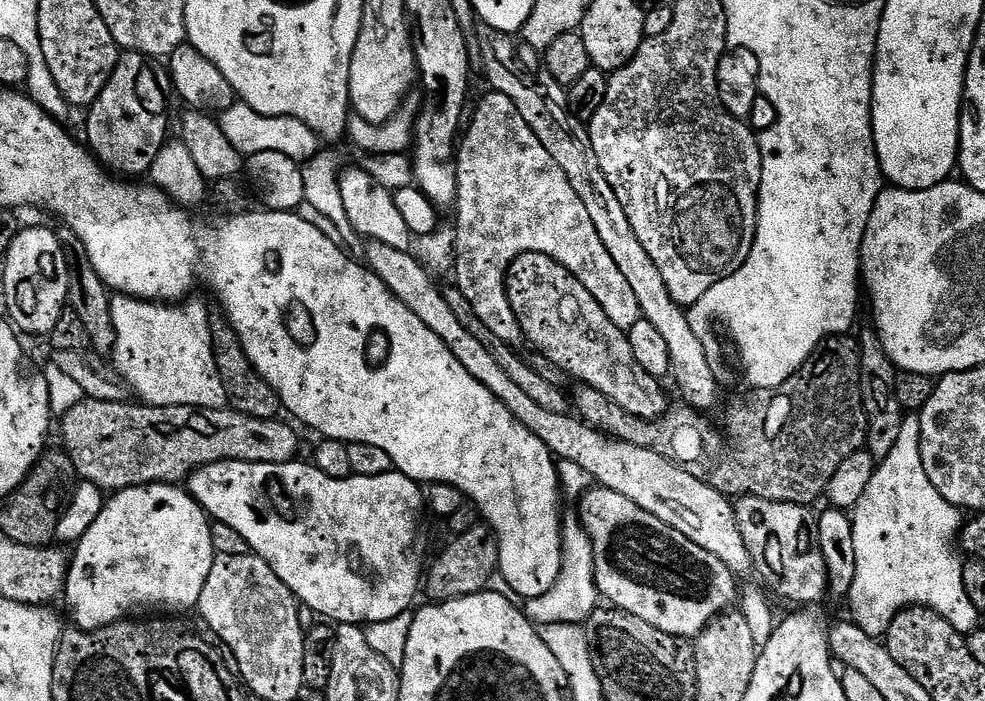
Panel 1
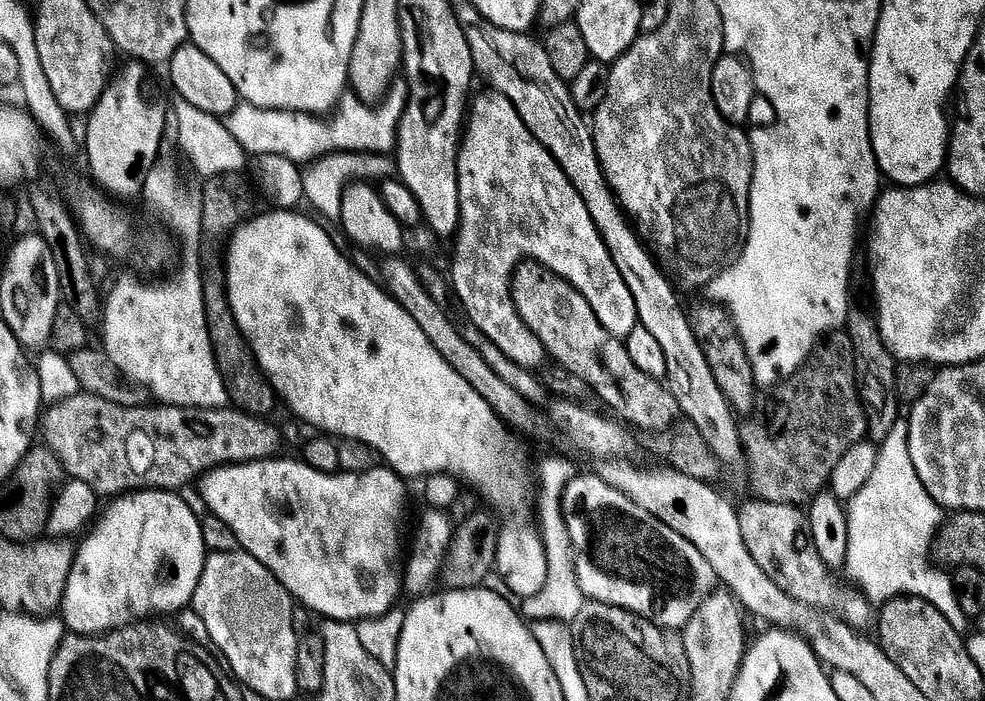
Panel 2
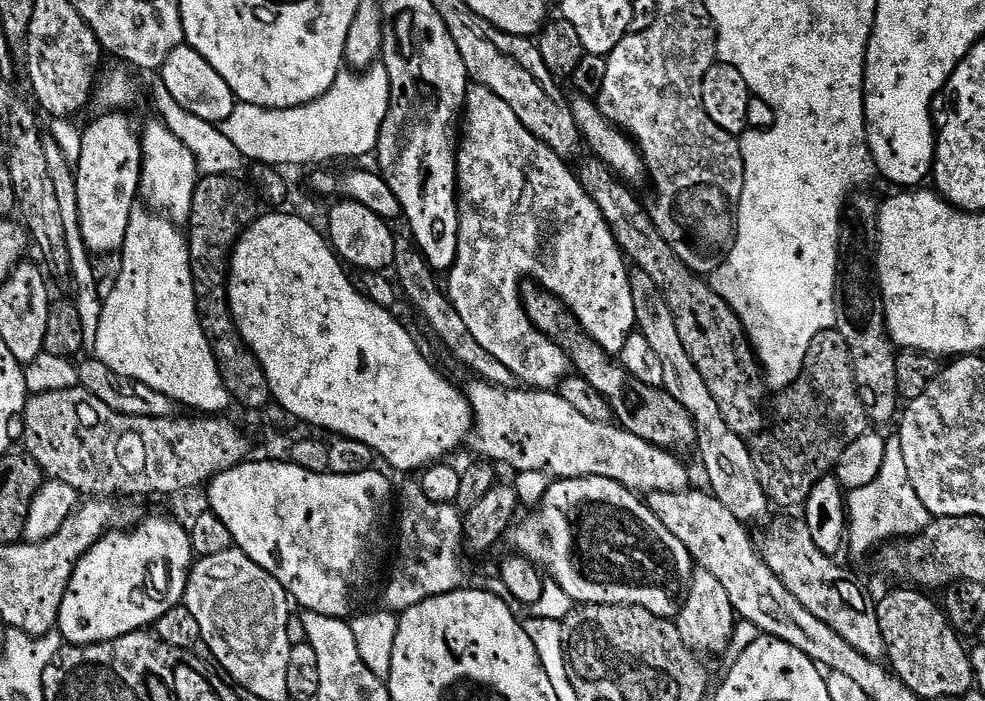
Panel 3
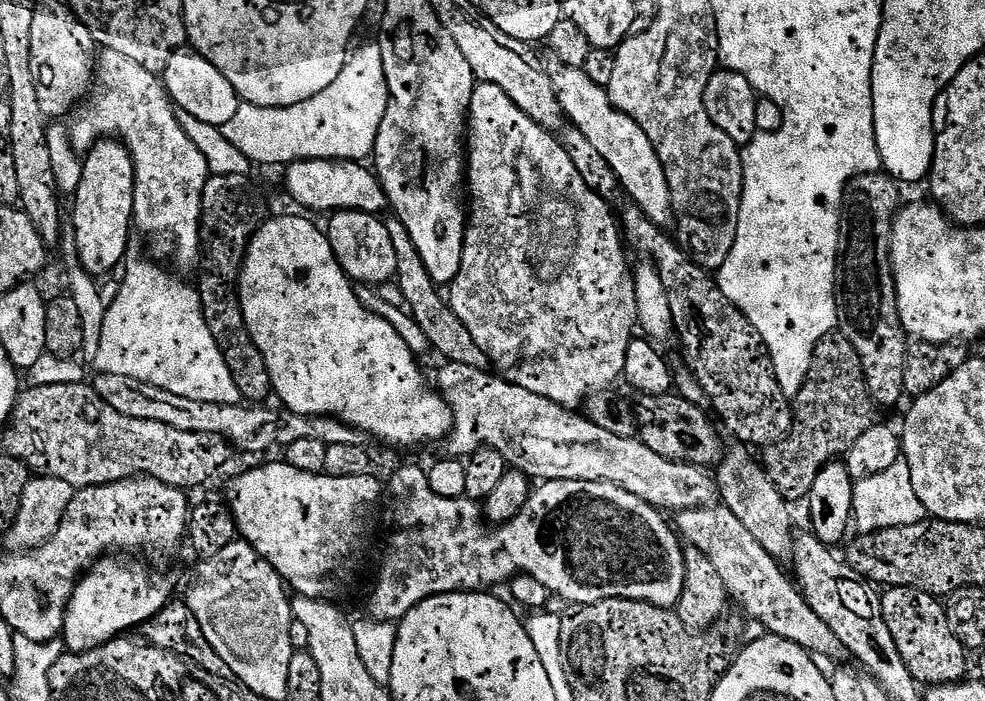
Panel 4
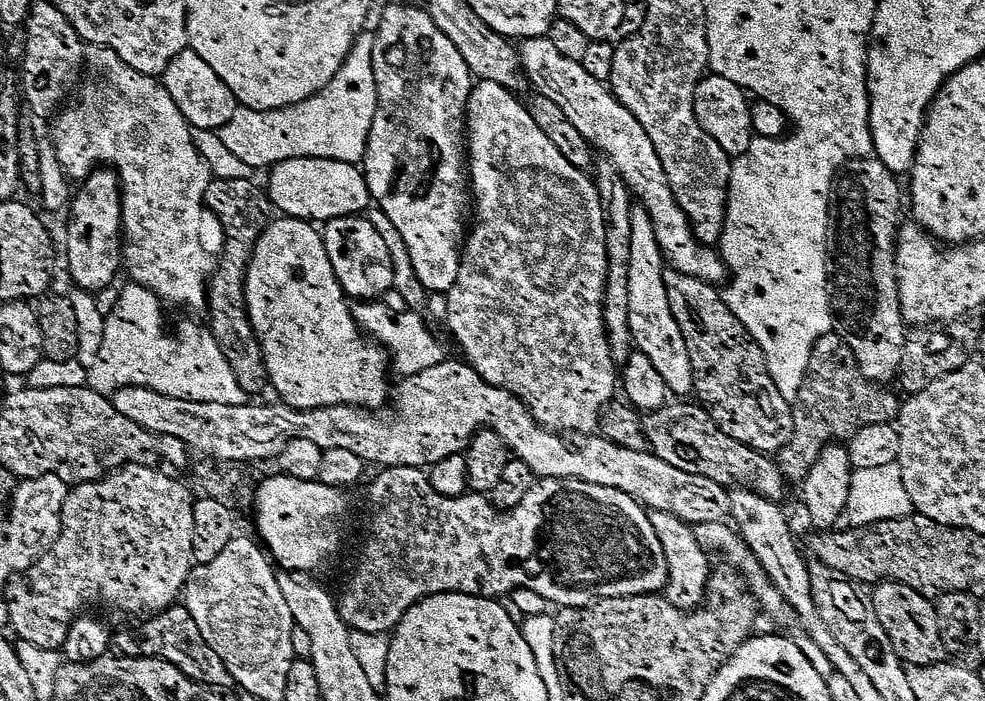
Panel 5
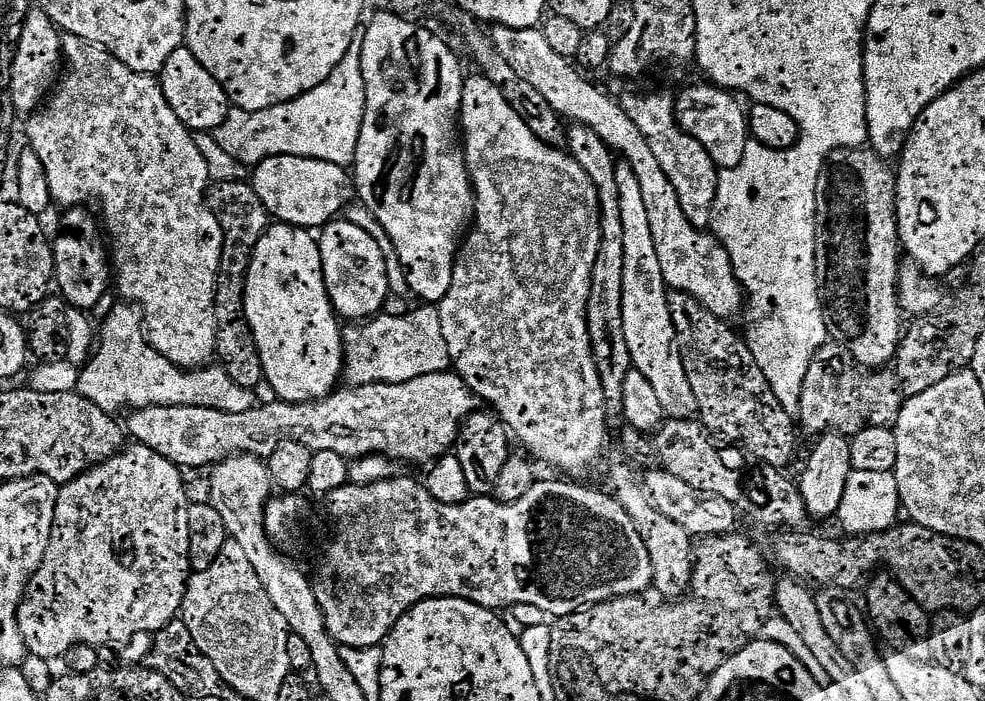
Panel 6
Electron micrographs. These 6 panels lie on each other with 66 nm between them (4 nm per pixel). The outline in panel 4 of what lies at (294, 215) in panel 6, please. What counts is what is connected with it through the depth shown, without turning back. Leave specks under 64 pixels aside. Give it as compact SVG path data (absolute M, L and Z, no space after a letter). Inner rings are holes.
M299 160L297 164L287 165L284 176L284 184L292 195L296 204L301 204L309 213L325 212L370 212L373 214L383 213L383 208L389 207L388 199L384 193L384 187L380 184L380 177L376 175L371 167L354 160Z

